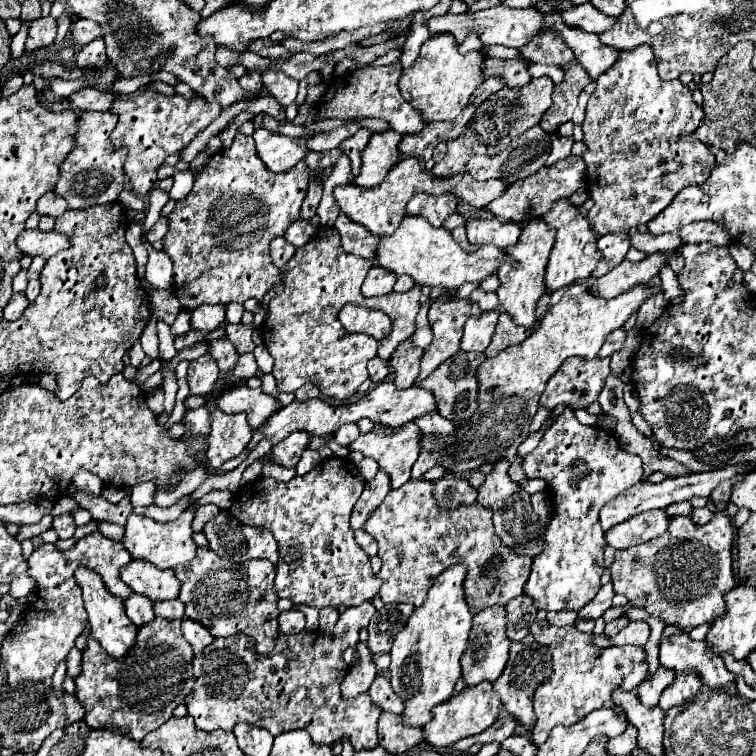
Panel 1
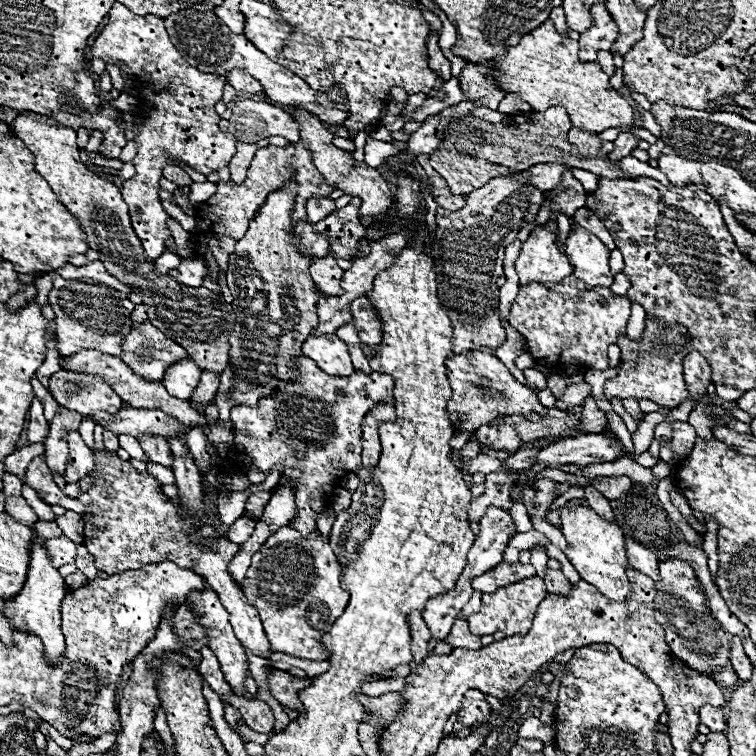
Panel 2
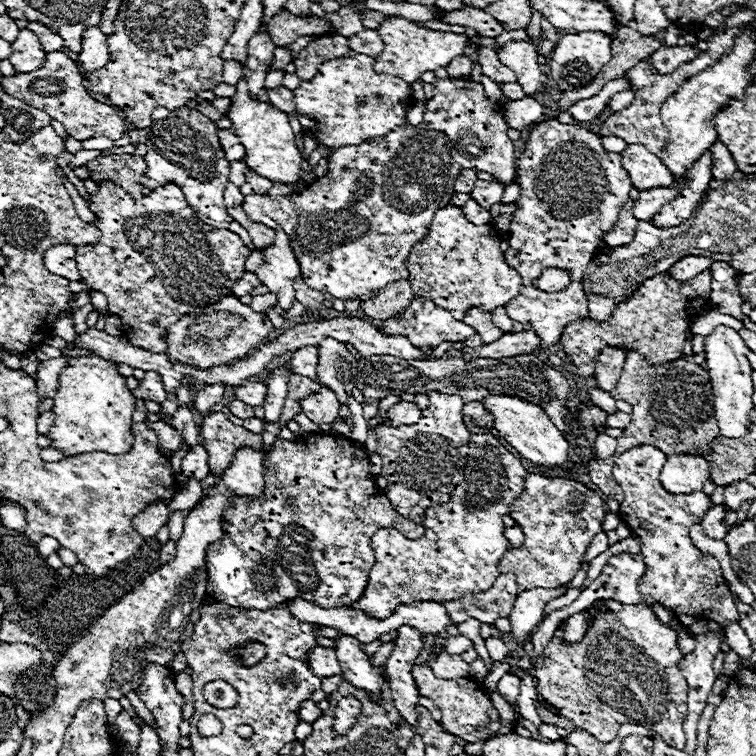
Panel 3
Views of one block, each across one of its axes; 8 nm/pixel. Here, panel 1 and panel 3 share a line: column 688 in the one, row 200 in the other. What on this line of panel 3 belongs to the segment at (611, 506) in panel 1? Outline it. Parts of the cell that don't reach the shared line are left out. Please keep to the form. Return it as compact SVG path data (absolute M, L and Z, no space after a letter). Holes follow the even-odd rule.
M476 180L470 198L476 200L482 208L490 208L492 204L502 200L502 192L504 192L504 184L498 182L484 182L484 180Z

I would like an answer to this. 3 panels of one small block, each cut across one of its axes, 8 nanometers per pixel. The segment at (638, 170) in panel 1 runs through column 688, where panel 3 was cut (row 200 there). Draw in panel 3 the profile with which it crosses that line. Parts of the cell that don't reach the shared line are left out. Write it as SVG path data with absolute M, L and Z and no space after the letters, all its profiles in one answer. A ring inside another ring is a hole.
M106 182L106 184L100 186L100 190L98 190L96 196L90 196L90 210L100 218L100 222L96 226L100 228L102 238L100 238L100 244L94 244L94 246L78 246L76 248L76 264L80 268L82 282L86 282L92 290L102 292L108 298L108 312L122 318L122 332L124 332L122 336L132 346L146 348L148 352L166 352L166 328L170 324L174 324L176 320L180 320L180 316L184 316L184 314L196 314L198 308L204 308L208 304L216 304L216 300L220 300L224 296L232 296L234 284L246 272L244 270L244 262L246 262L246 258L250 254L250 248L242 242L242 238L238 234L234 234L230 230L218 230L218 228L208 226L202 220L198 220L196 214L194 214L194 210L186 204L186 198L184 198L182 190L176 184L166 184L160 190L154 190L150 196L146 196L146 206L142 206L142 204L136 204L134 198L130 198L120 186L116 186L114 182Z

